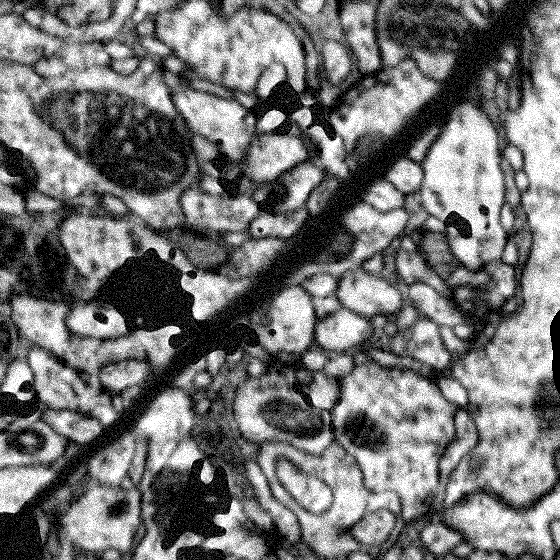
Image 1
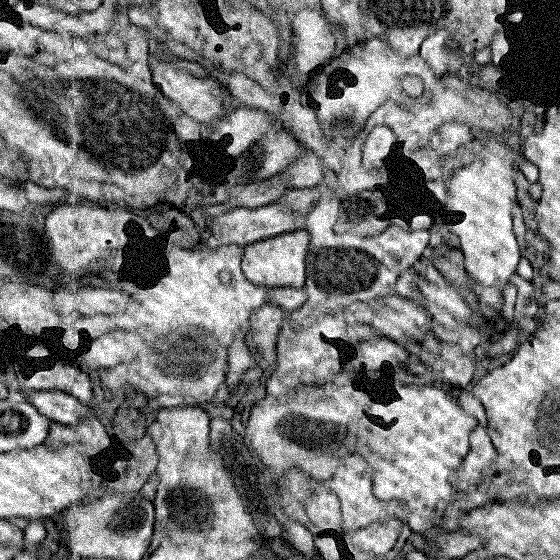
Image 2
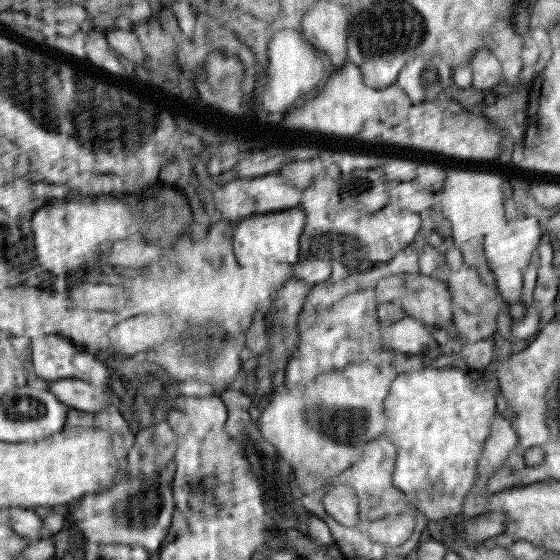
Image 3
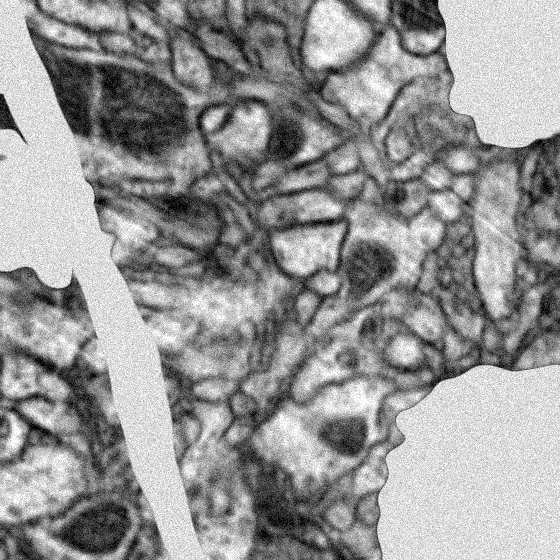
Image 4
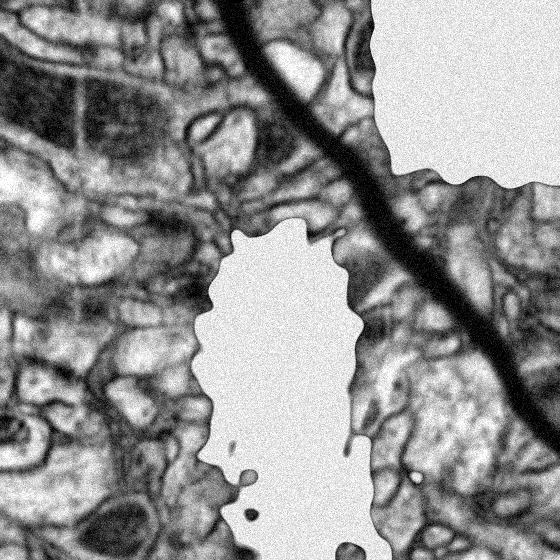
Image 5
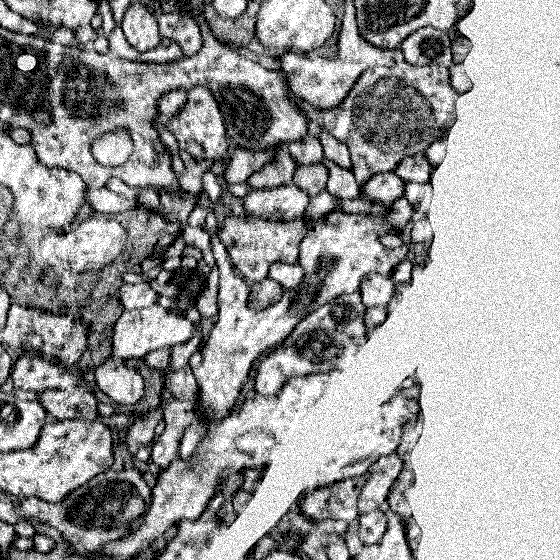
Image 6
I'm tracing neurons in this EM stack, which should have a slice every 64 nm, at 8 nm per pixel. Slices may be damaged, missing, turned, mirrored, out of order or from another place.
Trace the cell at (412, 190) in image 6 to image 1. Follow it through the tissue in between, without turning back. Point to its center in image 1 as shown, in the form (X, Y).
(382, 196)

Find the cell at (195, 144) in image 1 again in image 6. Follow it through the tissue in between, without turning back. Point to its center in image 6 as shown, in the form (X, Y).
(168, 106)

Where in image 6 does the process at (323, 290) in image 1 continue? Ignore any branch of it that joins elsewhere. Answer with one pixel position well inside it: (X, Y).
(376, 289)

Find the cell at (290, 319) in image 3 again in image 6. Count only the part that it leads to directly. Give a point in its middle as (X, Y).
(264, 293)

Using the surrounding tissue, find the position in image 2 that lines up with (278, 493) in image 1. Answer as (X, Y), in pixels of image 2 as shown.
(287, 502)

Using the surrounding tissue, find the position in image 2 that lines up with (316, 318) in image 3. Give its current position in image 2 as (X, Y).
(296, 339)

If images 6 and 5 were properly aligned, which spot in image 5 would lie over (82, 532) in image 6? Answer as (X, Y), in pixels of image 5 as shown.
(94, 557)

